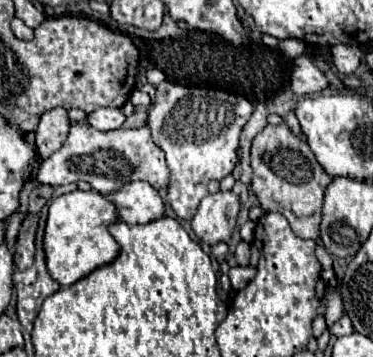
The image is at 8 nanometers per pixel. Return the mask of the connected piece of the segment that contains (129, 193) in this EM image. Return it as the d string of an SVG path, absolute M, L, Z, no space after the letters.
M127 181L117 193L105 193L103 197L115 205L119 221L129 225L149 223L165 213L163 199L145 181Z

